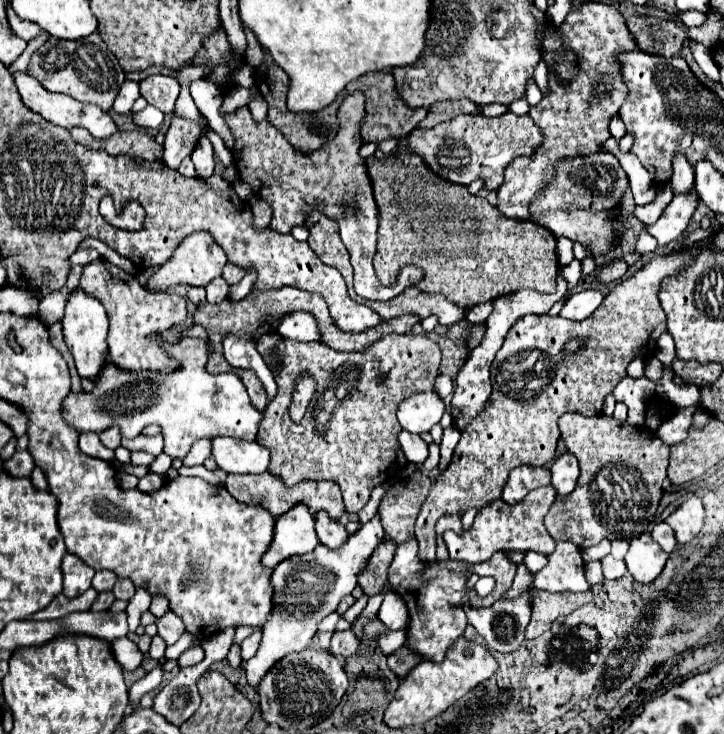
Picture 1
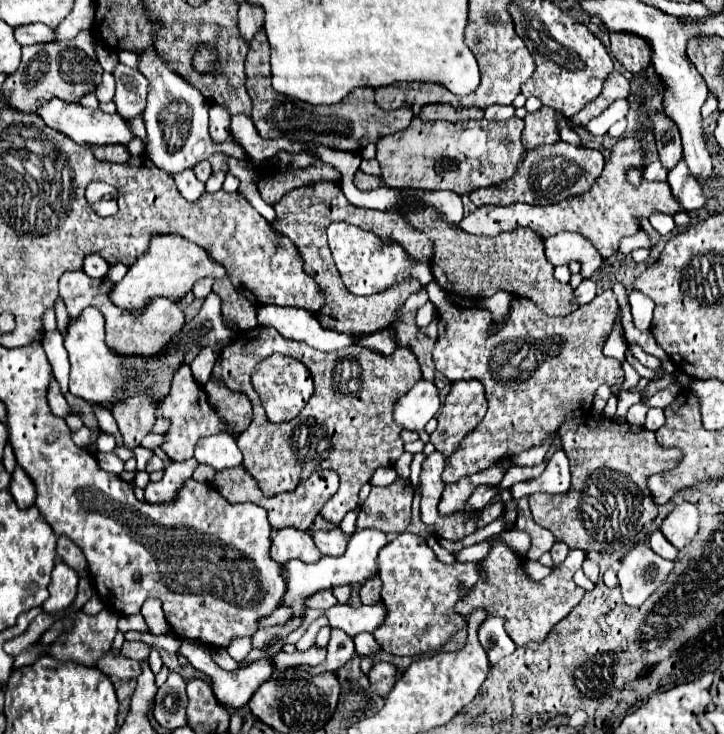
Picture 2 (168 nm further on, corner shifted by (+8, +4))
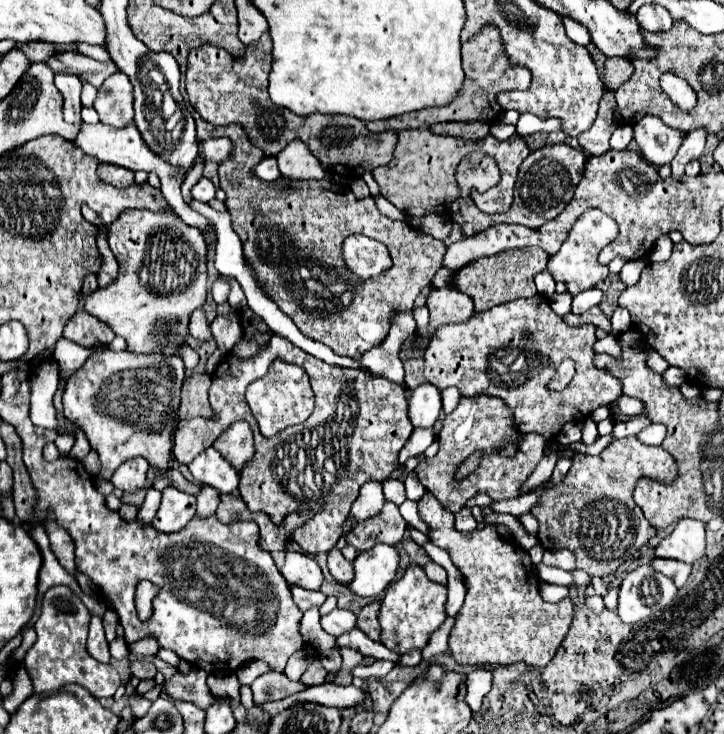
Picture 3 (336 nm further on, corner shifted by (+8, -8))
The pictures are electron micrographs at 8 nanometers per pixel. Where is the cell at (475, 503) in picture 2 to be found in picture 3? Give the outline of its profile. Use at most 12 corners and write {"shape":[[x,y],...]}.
{"shape":[[470,508],[454,514],[458,532],[472,532],[476,524]]}

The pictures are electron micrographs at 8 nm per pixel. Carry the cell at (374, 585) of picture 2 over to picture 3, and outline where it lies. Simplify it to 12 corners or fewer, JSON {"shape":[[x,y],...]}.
{"shape":[[380,602],[364,606],[358,614],[358,628],[380,642]]}

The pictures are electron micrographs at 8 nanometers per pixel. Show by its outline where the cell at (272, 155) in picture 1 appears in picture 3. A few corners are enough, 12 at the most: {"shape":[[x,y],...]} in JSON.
{"shape":[[348,236],[342,256],[348,270],[372,278],[390,268],[386,246]]}

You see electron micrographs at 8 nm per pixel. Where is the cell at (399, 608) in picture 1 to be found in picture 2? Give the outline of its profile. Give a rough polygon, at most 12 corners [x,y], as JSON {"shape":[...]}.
{"shape":[[384,602],[328,610],[307,608],[302,625],[284,641],[295,644],[308,626],[326,616],[348,636],[374,632],[386,620]]}

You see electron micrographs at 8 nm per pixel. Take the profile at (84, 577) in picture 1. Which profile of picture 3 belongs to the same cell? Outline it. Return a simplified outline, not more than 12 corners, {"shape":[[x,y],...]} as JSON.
{"shape":[[68,586],[42,598],[24,656],[34,694],[80,684],[94,698],[118,672],[86,650],[92,614]]}

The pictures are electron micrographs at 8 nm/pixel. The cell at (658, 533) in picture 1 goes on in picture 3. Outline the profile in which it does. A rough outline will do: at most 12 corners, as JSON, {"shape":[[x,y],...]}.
{"shape":[[654,560],[652,566],[682,588],[692,564],[678,560]]}

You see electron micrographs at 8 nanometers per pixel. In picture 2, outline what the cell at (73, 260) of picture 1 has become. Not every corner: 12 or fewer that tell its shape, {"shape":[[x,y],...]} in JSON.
{"shape":[[99,254],[84,258],[88,276],[106,276],[109,264]]}

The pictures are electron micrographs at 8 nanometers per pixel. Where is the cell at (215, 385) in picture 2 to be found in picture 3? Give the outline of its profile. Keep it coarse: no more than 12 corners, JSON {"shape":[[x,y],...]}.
{"shape":[[236,422],[214,448],[240,470],[254,456],[252,430]]}

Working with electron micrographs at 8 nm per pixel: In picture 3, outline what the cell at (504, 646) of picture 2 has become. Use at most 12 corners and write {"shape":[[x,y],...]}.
{"shape":[[476,668],[466,680],[466,704],[478,712],[490,692],[492,672]]}

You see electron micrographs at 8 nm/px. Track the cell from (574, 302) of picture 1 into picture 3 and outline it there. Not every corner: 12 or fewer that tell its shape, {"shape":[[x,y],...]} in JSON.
{"shape":[[590,288],[572,300],[572,314],[584,314],[600,304],[602,290]]}

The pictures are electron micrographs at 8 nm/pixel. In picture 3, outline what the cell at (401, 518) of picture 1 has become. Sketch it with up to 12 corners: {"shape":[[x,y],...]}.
{"shape":[[398,506],[350,530],[346,544],[358,552],[380,542],[396,546],[406,532]]}

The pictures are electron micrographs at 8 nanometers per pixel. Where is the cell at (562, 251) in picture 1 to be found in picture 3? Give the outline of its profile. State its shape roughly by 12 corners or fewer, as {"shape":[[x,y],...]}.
{"shape":[[584,212],[548,272],[576,296],[608,276],[598,252],[618,236],[614,218]]}

